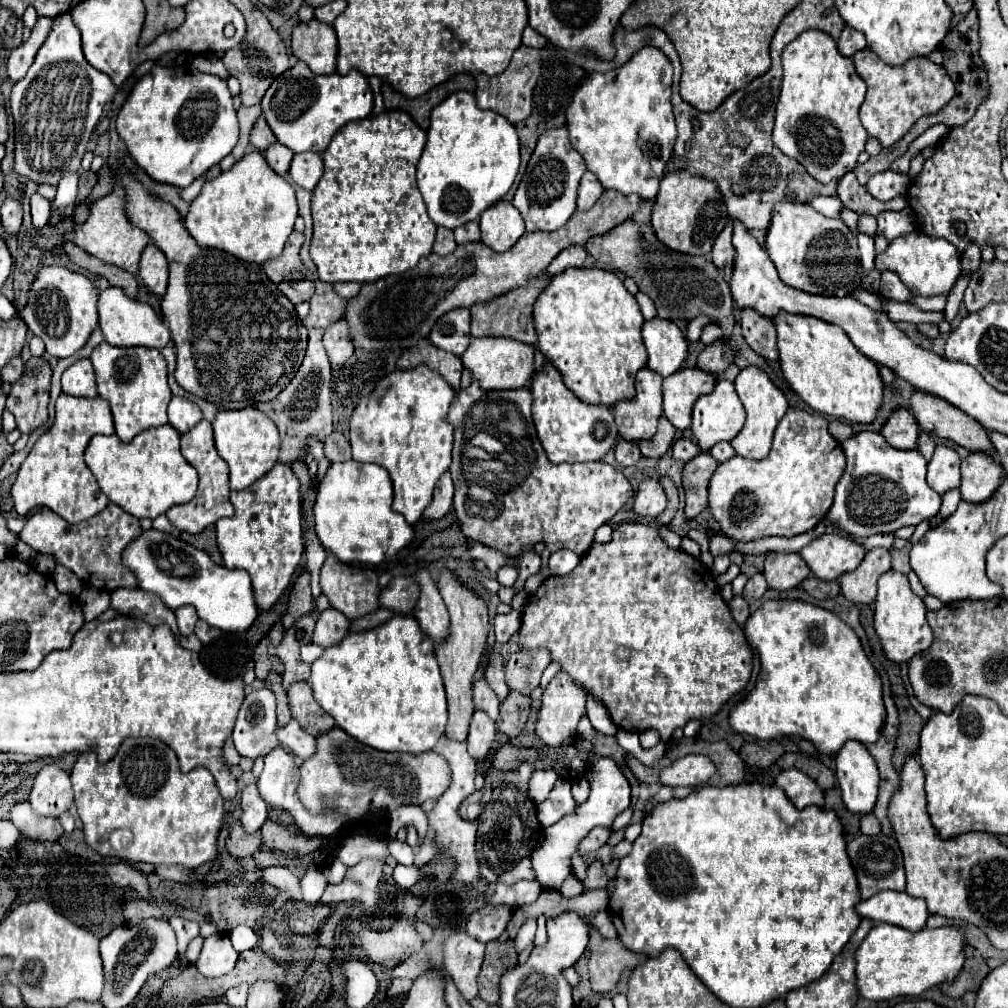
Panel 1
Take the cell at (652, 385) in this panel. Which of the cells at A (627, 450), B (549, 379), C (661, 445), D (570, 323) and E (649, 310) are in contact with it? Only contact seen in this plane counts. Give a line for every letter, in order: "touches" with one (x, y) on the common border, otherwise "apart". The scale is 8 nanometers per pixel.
A: touches (628, 440)
B: touches (615, 423)
C: touches (655, 431)
D: touches (634, 388)
E: apart

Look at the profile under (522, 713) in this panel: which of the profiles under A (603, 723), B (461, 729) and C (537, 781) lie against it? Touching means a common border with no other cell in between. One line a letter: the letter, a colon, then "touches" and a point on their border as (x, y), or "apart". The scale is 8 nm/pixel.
A: apart
B: apart
C: apart

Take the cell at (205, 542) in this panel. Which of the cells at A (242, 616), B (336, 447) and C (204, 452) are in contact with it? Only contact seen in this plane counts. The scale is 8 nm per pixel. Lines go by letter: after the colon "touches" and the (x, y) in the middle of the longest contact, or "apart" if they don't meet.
A: touches (200, 549)
B: apart
C: touches (197, 533)

